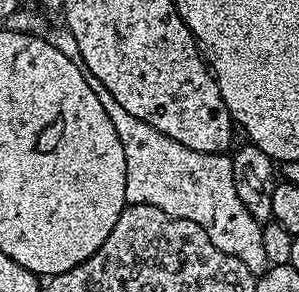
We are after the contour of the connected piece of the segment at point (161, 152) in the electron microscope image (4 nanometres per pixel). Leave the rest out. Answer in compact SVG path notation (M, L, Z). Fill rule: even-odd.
M90 80L91 91L95 91L99 103L103 103L103 111L115 123L115 135L119 135L119 143L123 143L123 155L127 159L127 191L125 192L126 202L130 205L150 205L163 211L168 217L187 219L203 231L207 231L207 239L219 247L227 255L235 255L239 263L243 263L255 275L260 275L270 268L269 253L265 250L265 237L261 234L262 226L248 213L243 203L239 201L235 191L235 179L232 178L232 156L225 153L204 153L203 151L191 151L191 147L183 147L183 143L175 143L175 139L167 139L163 131L155 131L143 119L135 119L135 115L127 115L123 107L103 83Z

